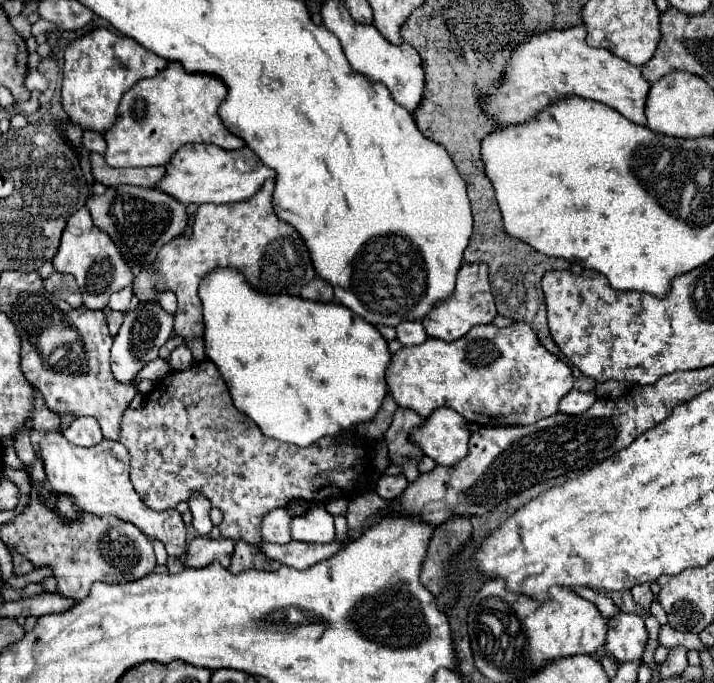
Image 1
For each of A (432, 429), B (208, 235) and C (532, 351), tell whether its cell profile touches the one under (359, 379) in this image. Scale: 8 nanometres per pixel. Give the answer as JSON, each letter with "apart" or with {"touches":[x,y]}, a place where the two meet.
{"A":"apart","B":{"touches":[245,281]},"C":{"touches":[386,375]}}

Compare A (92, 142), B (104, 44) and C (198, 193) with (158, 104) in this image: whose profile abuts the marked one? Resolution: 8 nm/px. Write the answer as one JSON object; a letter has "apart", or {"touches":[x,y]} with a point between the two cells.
{"A":{"touches":[105,145]},"B":{"touches":[129,90]},"C":{"touches":[204,143]}}

